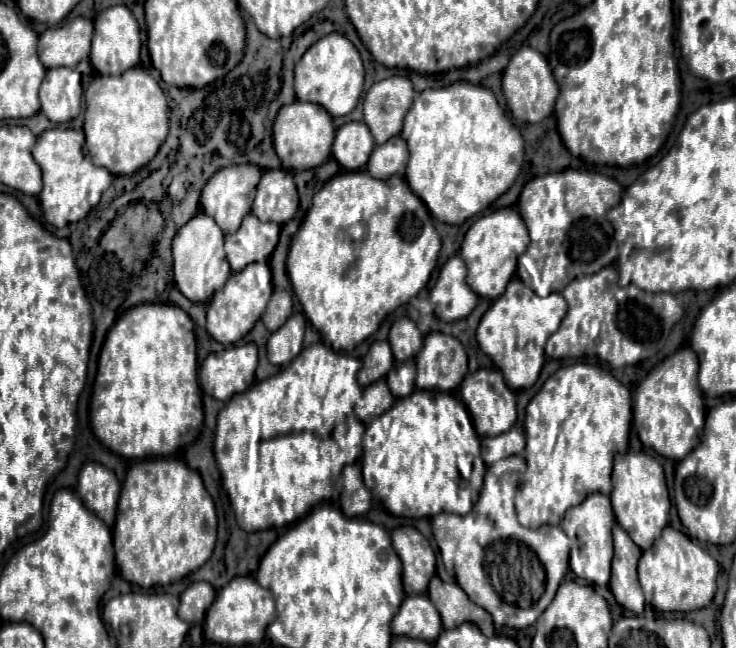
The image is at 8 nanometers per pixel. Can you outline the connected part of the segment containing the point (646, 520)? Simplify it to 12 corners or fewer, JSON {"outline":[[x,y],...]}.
{"outline":[[644,452],[616,456],[616,522],[642,550],[668,526],[664,470]]}

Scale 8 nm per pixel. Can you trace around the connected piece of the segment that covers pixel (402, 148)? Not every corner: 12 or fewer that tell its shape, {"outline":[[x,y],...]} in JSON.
{"outline":[[400,136],[374,146],[368,174],[404,176],[408,148]]}

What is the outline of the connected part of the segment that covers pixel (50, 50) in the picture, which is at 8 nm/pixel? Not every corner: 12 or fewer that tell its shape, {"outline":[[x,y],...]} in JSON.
{"outline":[[92,20],[48,28],[38,42],[46,68],[74,68],[88,58]]}

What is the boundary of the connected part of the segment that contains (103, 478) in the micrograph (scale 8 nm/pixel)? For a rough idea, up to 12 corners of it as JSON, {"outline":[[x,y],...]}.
{"outline":[[84,464],[76,492],[114,526],[120,482],[110,468]]}

